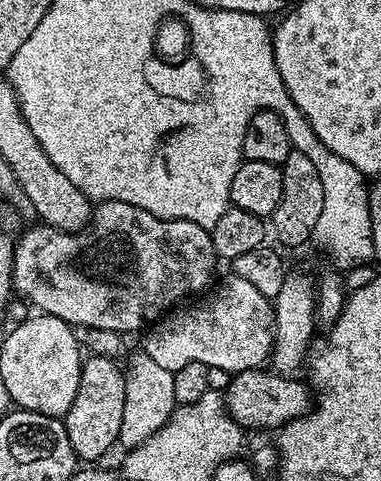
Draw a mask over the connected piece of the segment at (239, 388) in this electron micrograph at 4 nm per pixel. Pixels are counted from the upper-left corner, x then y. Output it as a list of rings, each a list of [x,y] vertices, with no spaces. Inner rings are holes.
[[[270,369],[239,370],[231,378],[224,392],[226,411],[243,429],[249,427],[281,429],[293,419],[307,415],[312,409],[311,392],[305,382],[302,384],[297,379],[277,374]]]

